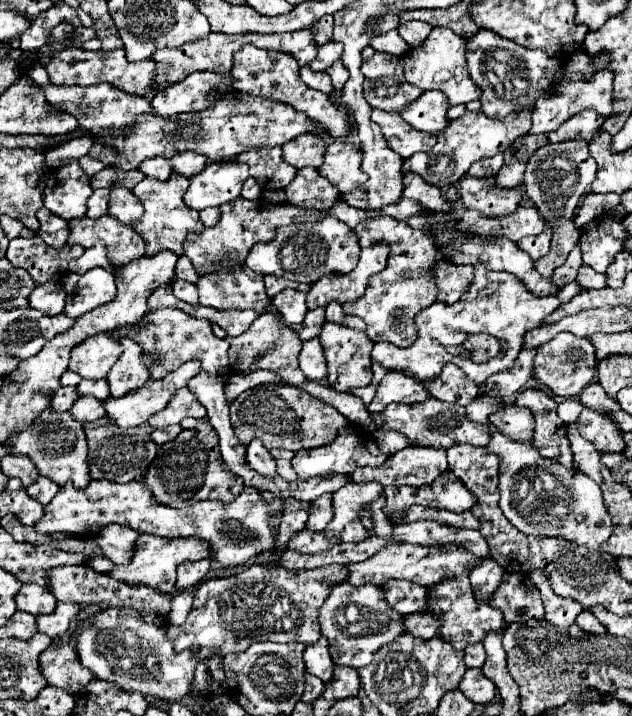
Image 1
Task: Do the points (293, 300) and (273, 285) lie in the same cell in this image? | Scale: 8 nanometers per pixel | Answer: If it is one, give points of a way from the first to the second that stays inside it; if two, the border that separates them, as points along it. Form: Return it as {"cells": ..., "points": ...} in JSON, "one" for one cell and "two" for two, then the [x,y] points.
{"cells":"two","points":[[271,300],[278,293],[280,293],[280,291],[283,291],[287,288],[296,289],[296,291],[307,293]]}

